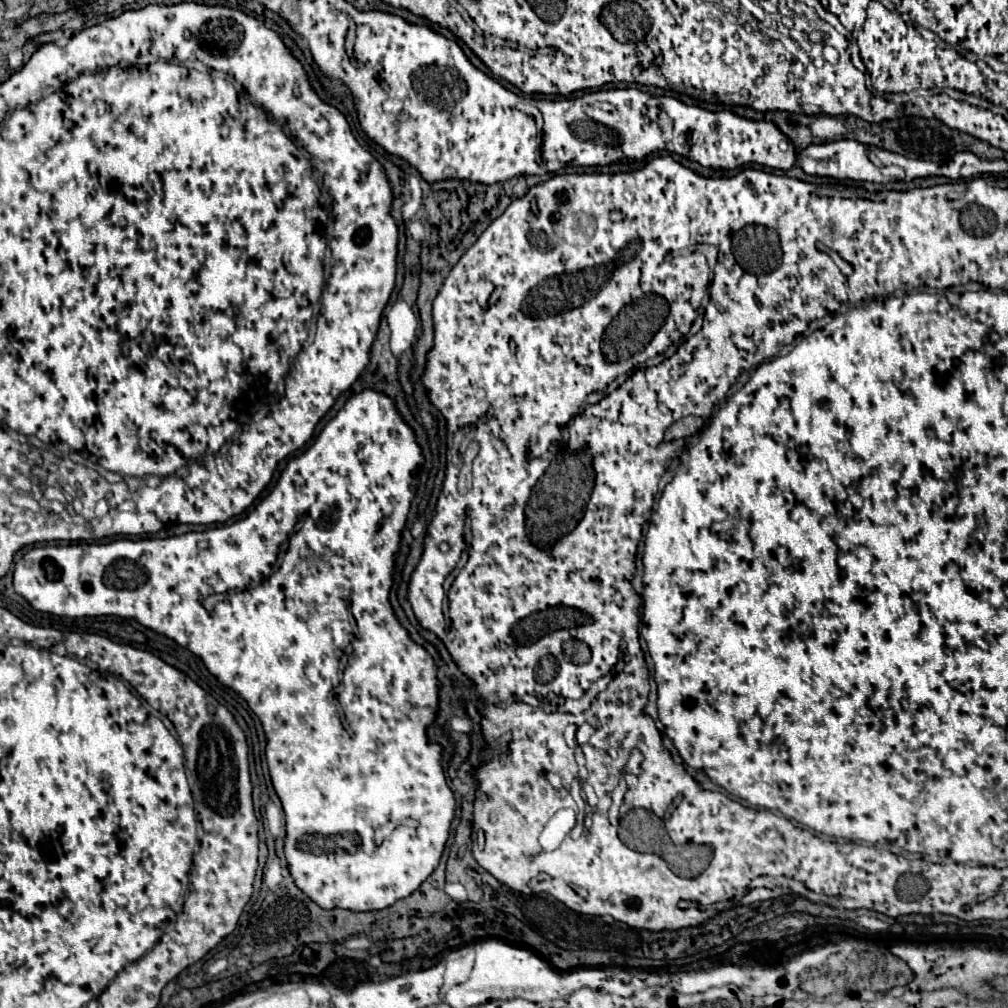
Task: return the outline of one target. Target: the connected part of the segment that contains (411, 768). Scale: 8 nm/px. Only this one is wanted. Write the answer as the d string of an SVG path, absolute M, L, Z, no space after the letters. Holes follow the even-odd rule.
M363 390L345 402L339 414L327 422L315 442L301 454L289 460L287 468L281 472L275 488L251 510L245 518L235 520L227 526L217 526L201 532L189 532L182 536L173 536L165 540L145 538L145 540L113 540L107 544L69 544L69 546L45 546L29 550L21 560L15 562L13 586L15 592L21 594L35 610L49 612L55 616L83 618L83 616L121 616L133 618L149 630L155 630L161 636L171 638L179 646L191 650L195 656L203 660L207 670L225 686L235 690L249 708L257 714L263 724L267 736L265 758L271 774L273 788L283 804L285 820L287 820L287 836L285 836L285 858L289 864L289 872L297 888L307 894L321 908L345 908L351 912L367 912L367 910L383 910L395 904L401 898L413 894L421 882L437 868L441 854L445 850L445 842L449 838L449 826L455 816L455 798L447 786L447 780L441 770L441 746L429 744L425 730L435 720L435 708L439 704L437 690L437 670L433 658L425 652L425 648L417 646L407 630L397 622L391 604L389 604L389 588L391 576L395 570L395 552L399 550L401 530L405 526L411 500L417 490L415 472L423 464L423 454L415 442L413 430L401 420L399 412L393 406L393 400L385 394ZM197 538L207 540L205 548L199 548ZM243 566L259 568L259 566L277 566L267 578L259 580L261 584L243 588ZM207 592L225 594L223 602L217 602L213 612L207 612L203 600Z

